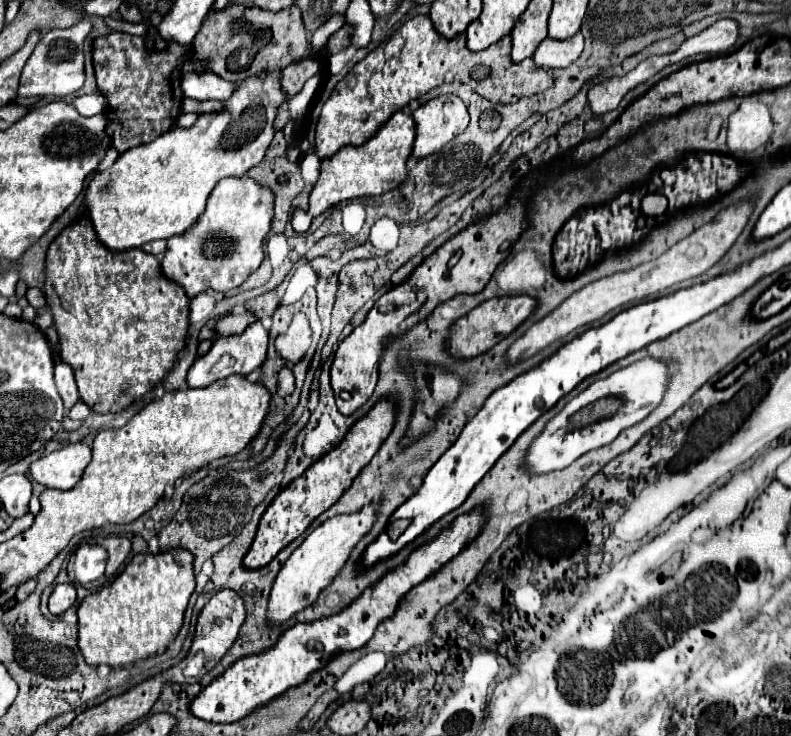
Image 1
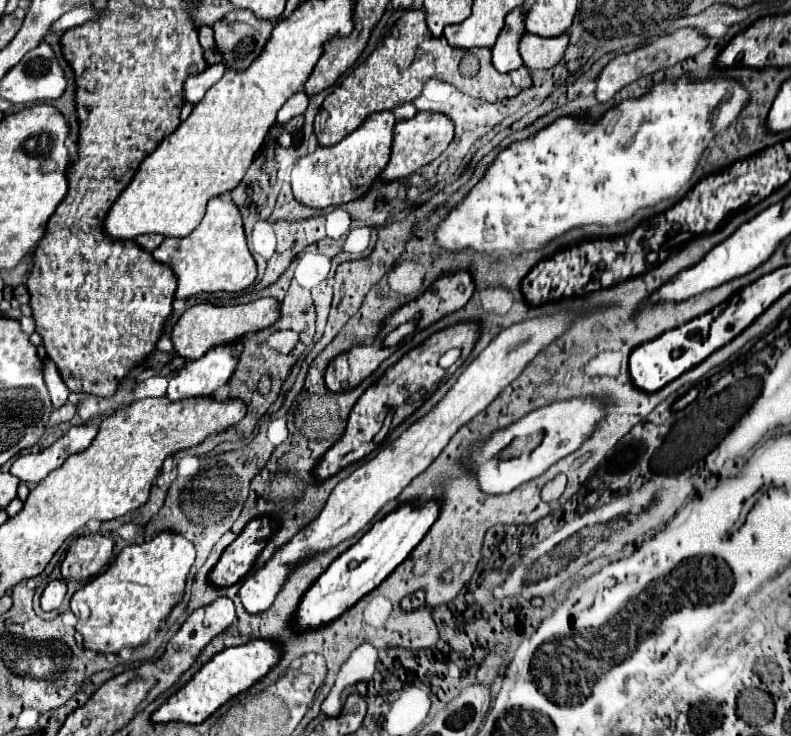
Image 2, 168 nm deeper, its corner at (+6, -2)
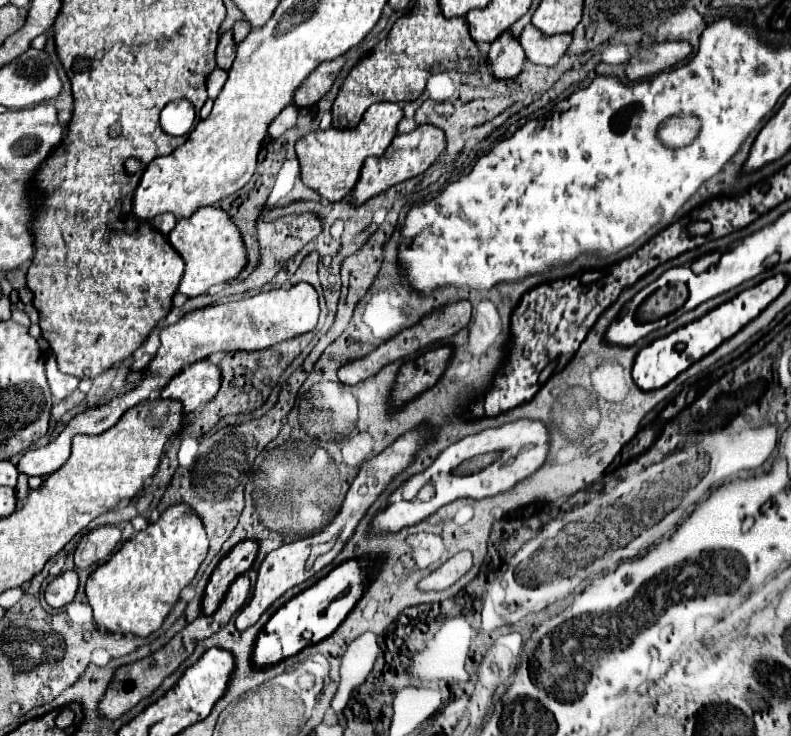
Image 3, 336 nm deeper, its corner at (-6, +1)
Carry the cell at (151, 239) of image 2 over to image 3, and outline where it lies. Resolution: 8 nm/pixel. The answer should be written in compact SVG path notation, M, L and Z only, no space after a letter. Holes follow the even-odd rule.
M158 216L158 220L152 220L152 226L154 226L160 234L168 236L168 234L174 230L176 220L174 220L174 216Z

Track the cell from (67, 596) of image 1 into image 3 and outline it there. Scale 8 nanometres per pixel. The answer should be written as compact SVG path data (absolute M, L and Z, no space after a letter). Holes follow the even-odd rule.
M74 570L62 572L58 578L54 578L46 588L46 602L52 608L64 608L74 600L74 594L78 590L78 576Z

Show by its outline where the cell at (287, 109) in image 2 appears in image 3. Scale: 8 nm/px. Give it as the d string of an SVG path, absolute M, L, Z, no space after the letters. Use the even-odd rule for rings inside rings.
M292 104L290 108L286 108L286 112L280 112L280 116L274 120L274 124L270 124L270 138L278 138L286 130L296 128L296 122L298 122L298 106Z

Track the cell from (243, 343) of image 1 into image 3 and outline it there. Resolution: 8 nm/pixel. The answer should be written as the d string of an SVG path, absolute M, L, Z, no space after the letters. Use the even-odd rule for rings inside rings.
M200 360L178 372L162 390L162 398L180 400L184 414L194 412L200 404L212 400L222 384L222 372L216 364Z

